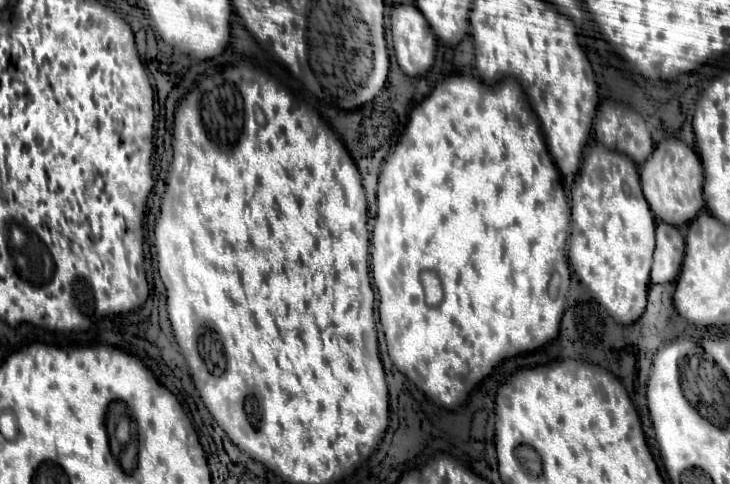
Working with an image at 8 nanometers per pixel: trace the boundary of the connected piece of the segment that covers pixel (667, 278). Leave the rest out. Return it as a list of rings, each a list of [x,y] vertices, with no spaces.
[[[658,223],[656,227],[656,249],[652,263],[652,283],[672,283],[684,259],[684,239],[676,227]]]

